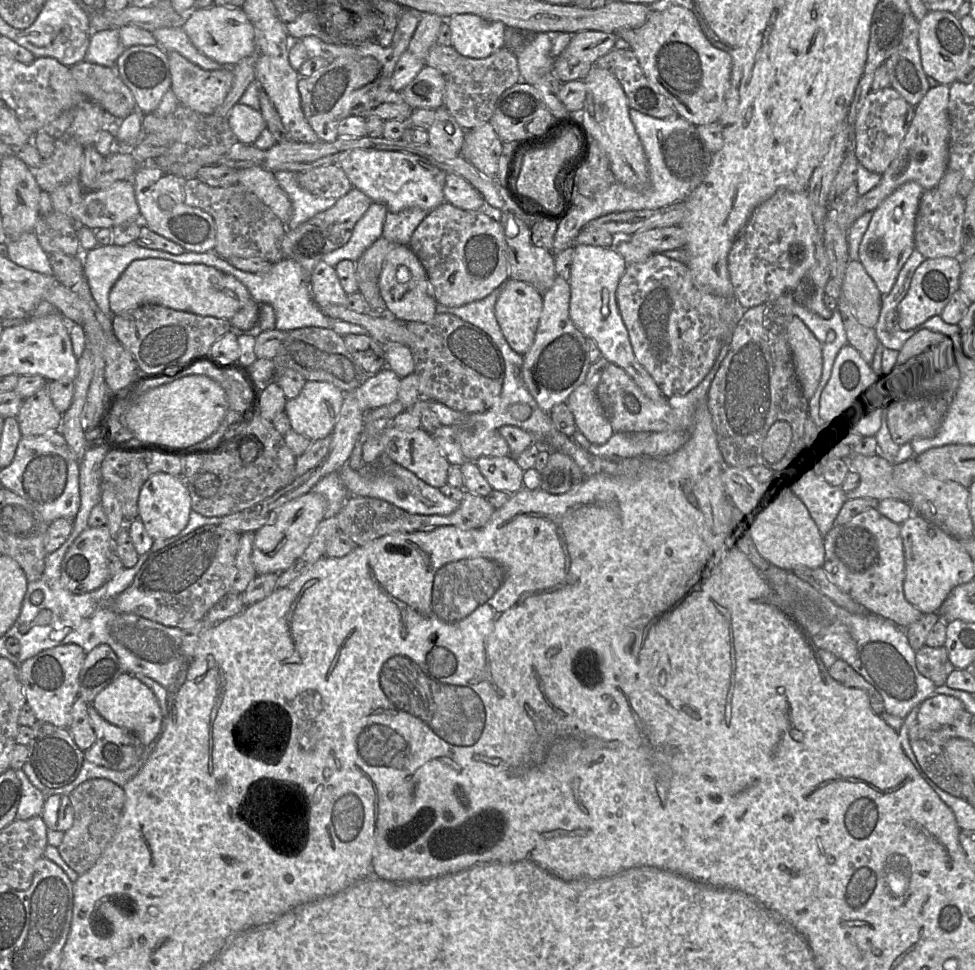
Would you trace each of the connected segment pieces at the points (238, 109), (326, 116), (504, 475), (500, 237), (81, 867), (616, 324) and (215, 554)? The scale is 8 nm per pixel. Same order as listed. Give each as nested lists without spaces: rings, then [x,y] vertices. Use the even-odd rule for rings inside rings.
[[[240,103],[230,109],[226,118],[238,142],[242,144],[253,144],[260,133],[266,129],[260,110]]]
[[[406,8],[399,18],[392,42],[387,47],[380,46],[371,39],[351,41],[356,47],[354,53],[340,56],[324,67],[314,72],[309,77],[301,77],[297,83],[300,94],[301,107],[305,119],[318,136],[319,141],[333,142],[338,138],[337,126],[339,122],[349,116],[365,116],[365,111],[373,106],[374,101],[386,96],[391,89],[391,78],[395,65],[407,49],[410,40],[420,20],[420,13]],[[365,56],[373,57],[379,63],[379,74],[370,83],[367,83],[367,75],[359,66],[359,59]]]
[[[511,456],[480,457],[475,463],[492,489],[511,495],[523,488],[524,471]]]
[[[443,202],[431,210],[413,232],[408,246],[419,258],[437,303],[458,307],[486,297],[509,278],[507,244],[498,215],[485,205],[481,211],[460,209]]]
[[[93,778],[80,784],[69,794],[69,798],[74,809],[74,822],[65,832],[58,850],[64,862],[80,876],[93,867],[115,835],[125,804],[125,792],[108,779]]]
[[[590,245],[573,246],[574,253],[570,269],[569,317],[575,327],[595,341],[600,354],[608,363],[622,368],[638,385],[643,393],[653,401],[665,401],[657,384],[636,360],[629,340],[628,331],[623,323],[616,301],[616,289],[627,263],[613,248]]]
[[[204,525],[151,554],[132,583],[110,603],[117,613],[135,614],[168,627],[184,630],[205,618],[214,604],[230,592],[241,534],[220,525]]]

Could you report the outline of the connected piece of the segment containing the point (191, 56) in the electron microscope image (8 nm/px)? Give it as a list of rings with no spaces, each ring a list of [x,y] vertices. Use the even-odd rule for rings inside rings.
[[[181,27],[159,28],[152,31],[152,34],[157,40],[157,45],[164,51],[176,51],[202,69],[218,70],[224,67],[201,53]]]

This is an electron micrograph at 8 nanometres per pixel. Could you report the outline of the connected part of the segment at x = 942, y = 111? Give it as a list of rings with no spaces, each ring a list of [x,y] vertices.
[[[939,84],[931,87],[917,106],[908,131],[901,143],[898,154],[882,174],[880,183],[866,194],[860,196],[866,211],[875,210],[891,193],[907,182],[916,182],[924,190],[937,187],[948,169],[949,86]]]

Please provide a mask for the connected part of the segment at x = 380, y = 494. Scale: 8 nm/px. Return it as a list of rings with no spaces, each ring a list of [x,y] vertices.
[[[394,462],[381,469],[374,477],[363,477],[347,463],[339,469],[338,473],[347,491],[347,498],[350,496],[377,498],[410,514],[419,515],[447,516],[455,512],[459,507],[460,502],[444,496],[438,488],[425,483],[412,472]]]

